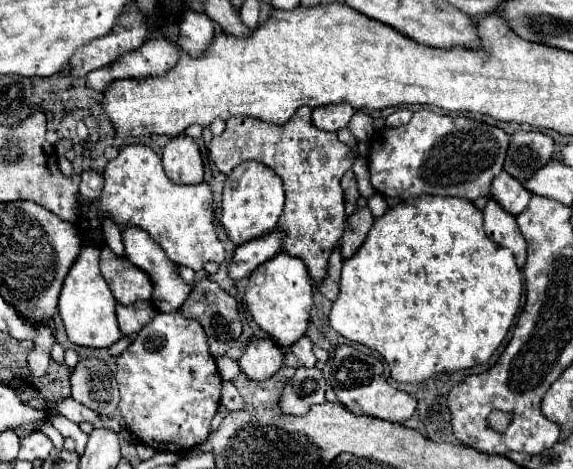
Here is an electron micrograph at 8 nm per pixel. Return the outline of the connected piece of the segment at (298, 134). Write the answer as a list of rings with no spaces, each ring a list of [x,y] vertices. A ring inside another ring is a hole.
[[[310,106],[298,108],[294,116],[282,126],[234,116],[226,120],[226,130],[212,138],[210,156],[218,170],[224,174],[230,174],[240,162],[256,160],[272,168],[284,180],[286,208],[278,224],[286,232],[282,250],[300,258],[308,266],[314,282],[322,280],[326,274],[328,256],[334,250],[334,244],[340,242],[346,224],[340,178],[346,170],[352,168],[354,162],[354,154],[338,140],[336,132],[314,128]]]

